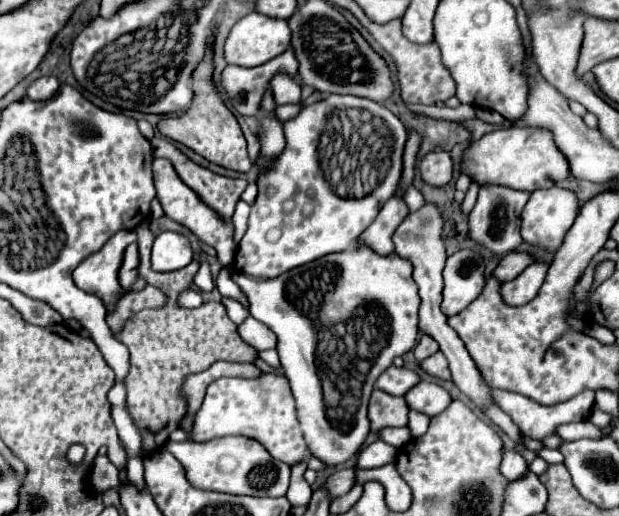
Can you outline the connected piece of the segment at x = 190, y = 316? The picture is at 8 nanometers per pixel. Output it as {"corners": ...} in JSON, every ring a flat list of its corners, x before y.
{"corners":[[145,219,135,233,139,243,139,277,165,291,169,297,169,303,163,309,145,309,131,315,125,327,113,335,115,339,121,339,131,353,129,373,123,383,127,389,127,411,142,435,141,457,145,457,149,451,163,447,167,437,179,429,185,411,177,389,189,373,199,373,215,361,253,363,253,355,257,355,257,351,239,337,237,325,227,317,223,303,211,301,199,309,179,307,177,299,183,291,187,291,187,287,193,287,193,277,201,267,199,261,193,261,183,271,173,271,171,275,153,273,149,267,149,251,155,241,155,233,149,229,149,221]]}

